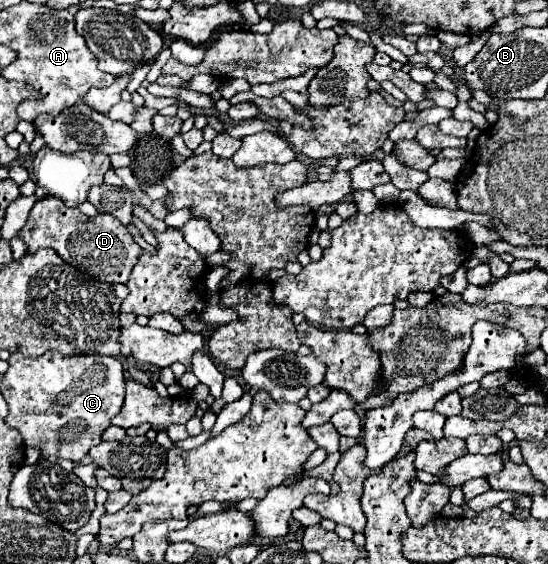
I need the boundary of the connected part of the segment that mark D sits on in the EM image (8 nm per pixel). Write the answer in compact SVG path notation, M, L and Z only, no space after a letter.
M45 197L33 205L25 227L19 231L19 237L27 243L31 253L45 247L59 249L59 257L63 261L103 283L127 283L129 273L141 255L141 247L135 243L133 235L119 225L115 217L109 213L87 217L79 209L65 207L57 197Z

